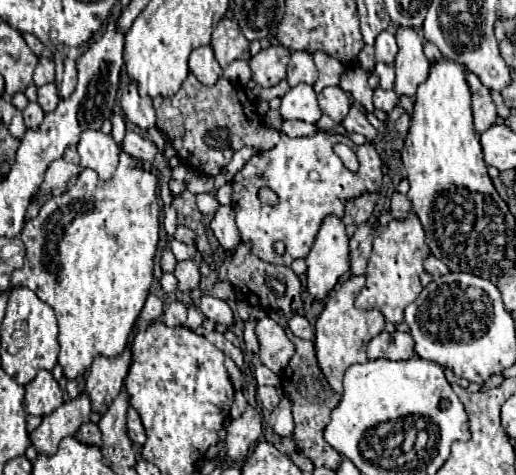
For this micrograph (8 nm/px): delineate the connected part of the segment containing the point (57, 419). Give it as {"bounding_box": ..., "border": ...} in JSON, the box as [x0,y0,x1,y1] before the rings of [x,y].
{"bounding_box":[30,393,90,457],"border":[[[82,393],[76,399],[60,405],[52,415],[42,419],[42,425],[30,433],[30,443],[38,455],[52,457],[64,437],[72,437],[82,423],[90,421],[90,399]]]}

